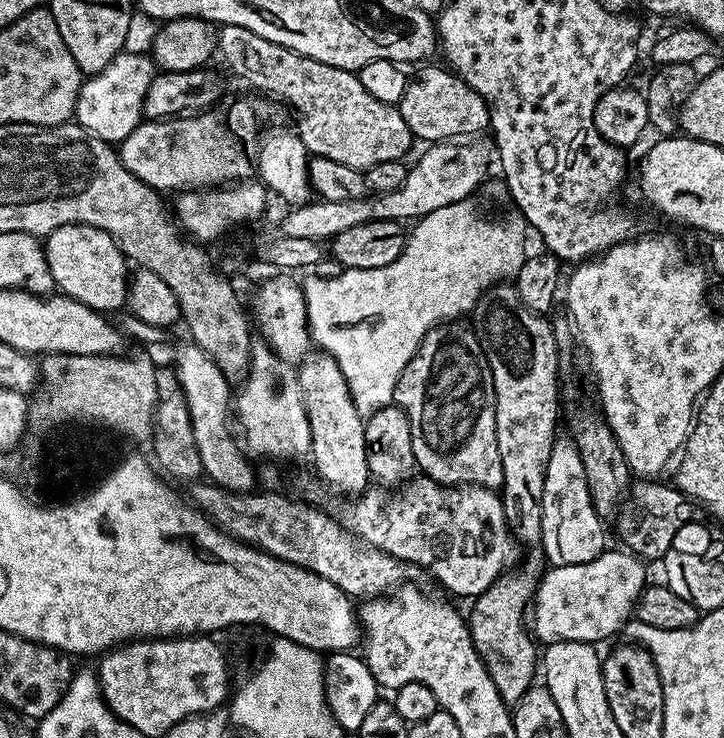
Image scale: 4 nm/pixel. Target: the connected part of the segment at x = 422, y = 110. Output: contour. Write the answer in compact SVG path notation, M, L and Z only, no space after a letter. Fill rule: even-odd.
M444 66L424 68L416 77L413 75L398 107L417 141L456 142L461 138L476 138L490 124L488 103L462 77Z

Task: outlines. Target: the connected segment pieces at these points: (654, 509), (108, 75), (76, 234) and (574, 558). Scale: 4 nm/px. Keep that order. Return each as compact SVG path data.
M652 478L637 479L630 488L632 508L625 507L614 524L621 542L624 543L621 545L645 562L663 561L664 555L674 542L674 534L678 534L678 530L682 530L682 526L686 526L694 518L693 501L679 488L671 483L656 483L660 482Z
M119 52L106 70L91 73L81 83L76 103L75 123L113 146L119 145L142 122L144 99L150 82L157 74L156 61L151 55Z
M67 224L66 226L58 226L58 230L54 230L46 237L43 245L44 257L50 266L50 274L54 278L57 289L63 295L90 306L95 312L105 314L115 313L127 305L130 291L130 264L124 251L116 245L116 241L110 234L106 234L94 226Z
M557 438L552 447L552 453L546 466L546 482L542 490L542 538L540 547L544 549L545 561L551 567L578 566L598 558L606 550L604 544L605 521L594 510L590 490L586 482L586 470L582 466L582 458L575 444L568 438Z

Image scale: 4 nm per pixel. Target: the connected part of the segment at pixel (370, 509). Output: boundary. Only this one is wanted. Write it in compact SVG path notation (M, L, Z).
M416 474L407 481L404 490L400 493L383 486L369 486L359 496L340 502L344 504L337 506L334 518L350 535L418 566L427 575L429 572L456 596L482 595L517 563L518 541L508 528L504 507L493 489L473 484L439 484Z

